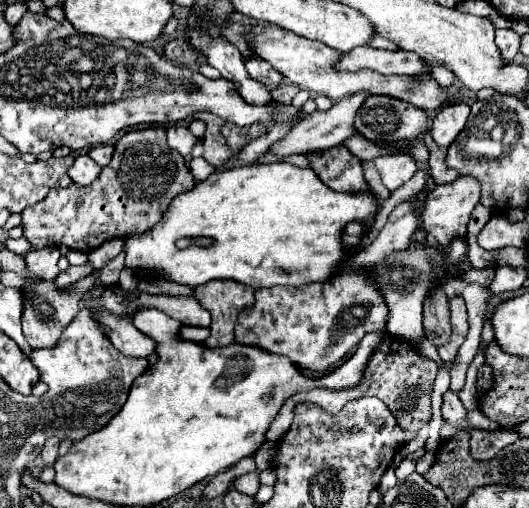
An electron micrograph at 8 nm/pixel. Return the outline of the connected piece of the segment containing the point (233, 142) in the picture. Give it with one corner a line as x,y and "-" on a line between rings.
226,122
222,126
222,134
224,134
224,138
232,150
242,150
248,142
252,142
258,136
264,136
266,132
268,132
268,128
260,122
250,124
250,126
242,126
242,128
236,124
230,124
230,122

